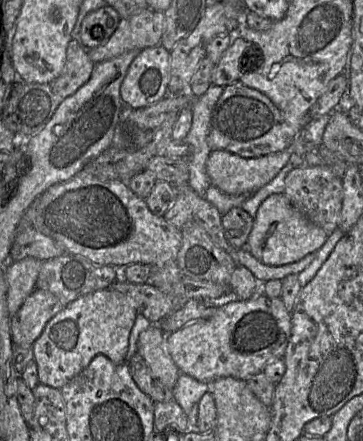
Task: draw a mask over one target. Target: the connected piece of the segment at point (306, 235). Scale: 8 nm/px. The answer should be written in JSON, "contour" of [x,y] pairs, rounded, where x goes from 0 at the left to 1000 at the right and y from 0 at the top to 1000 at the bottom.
{"contour":[[[782,438],[749,440],[711,472],[678,562],[716,594],[744,603],[777,603],[871,574],[901,537],[901,528],[821,476]]]}

